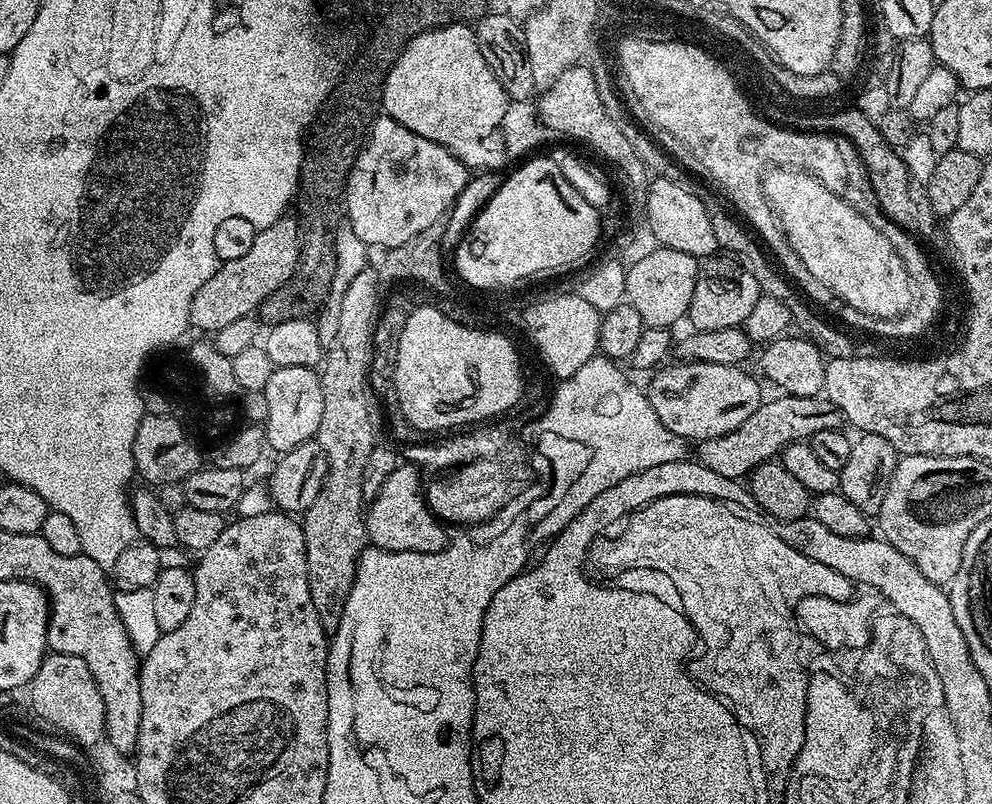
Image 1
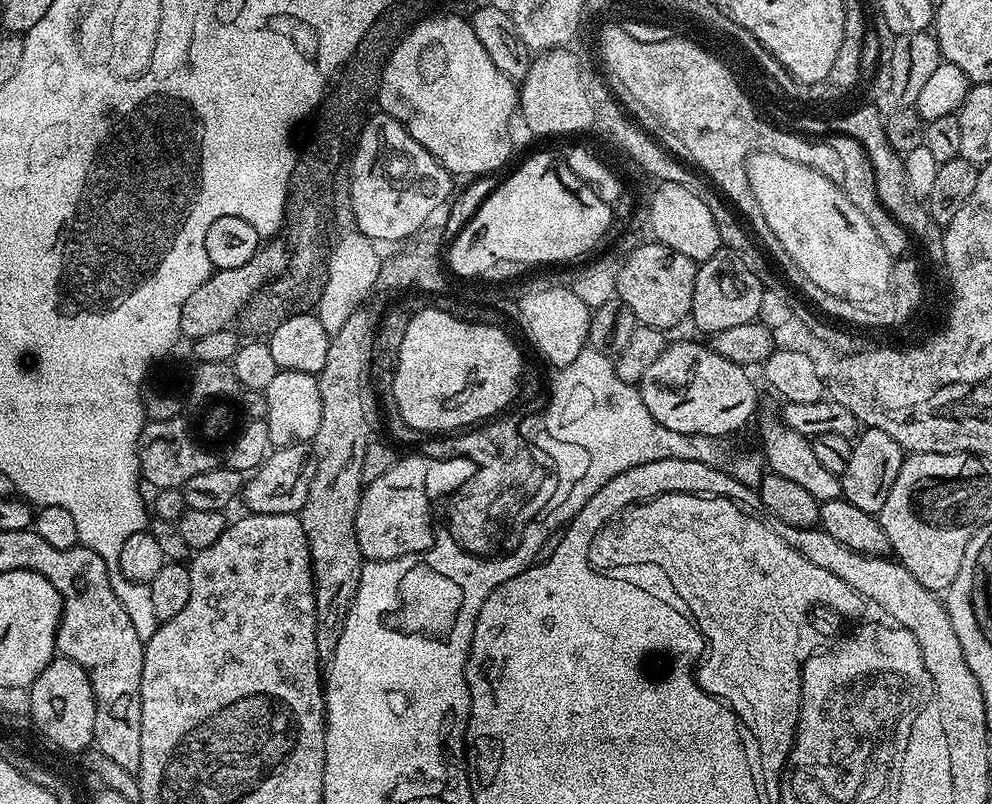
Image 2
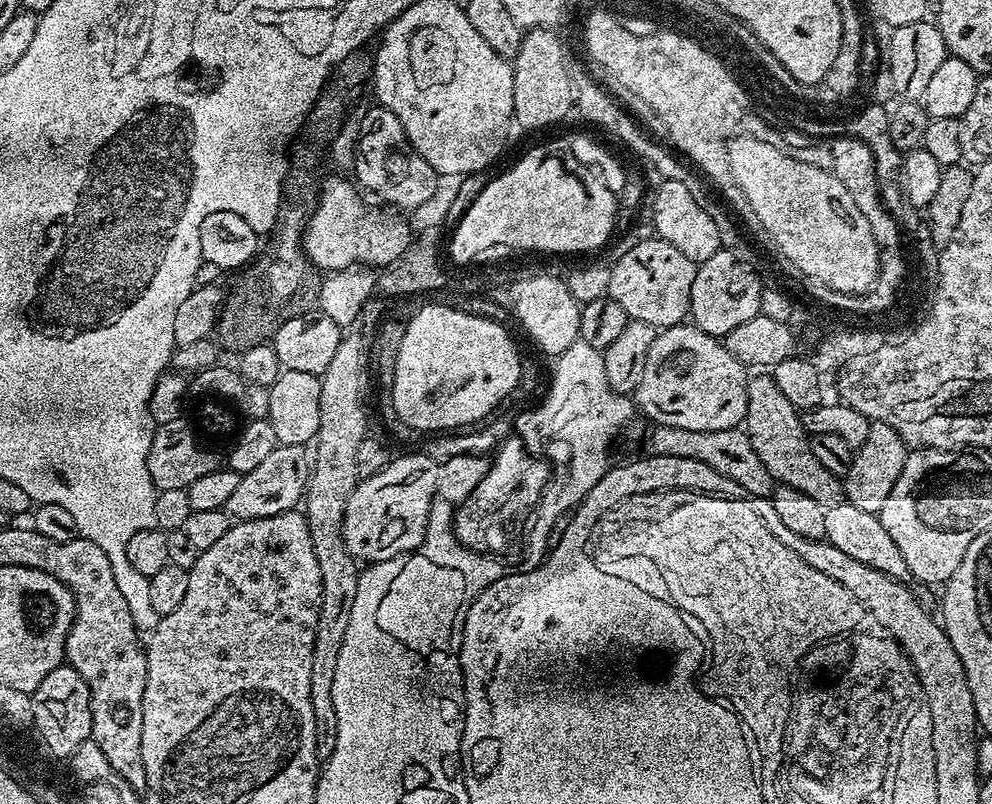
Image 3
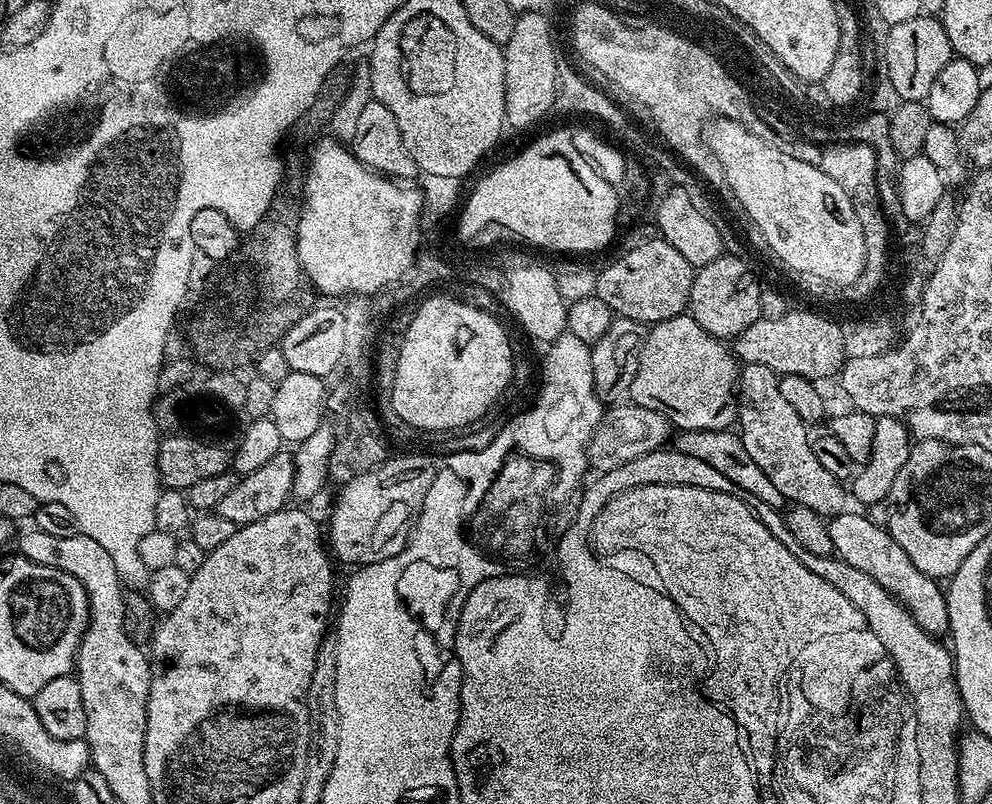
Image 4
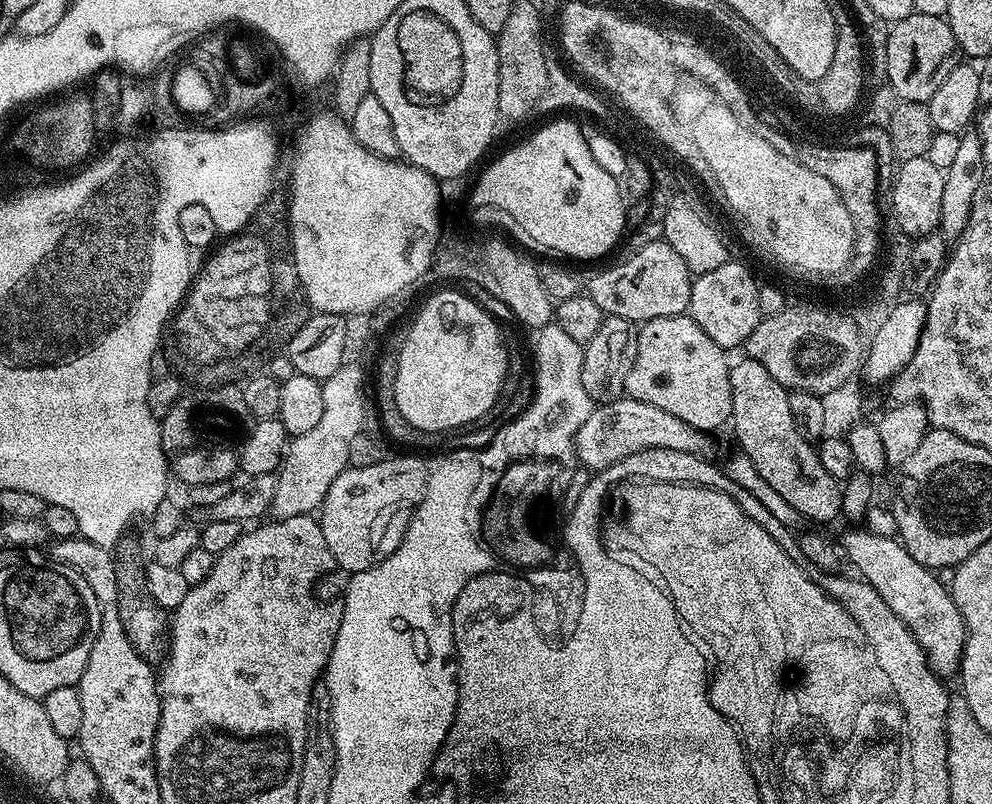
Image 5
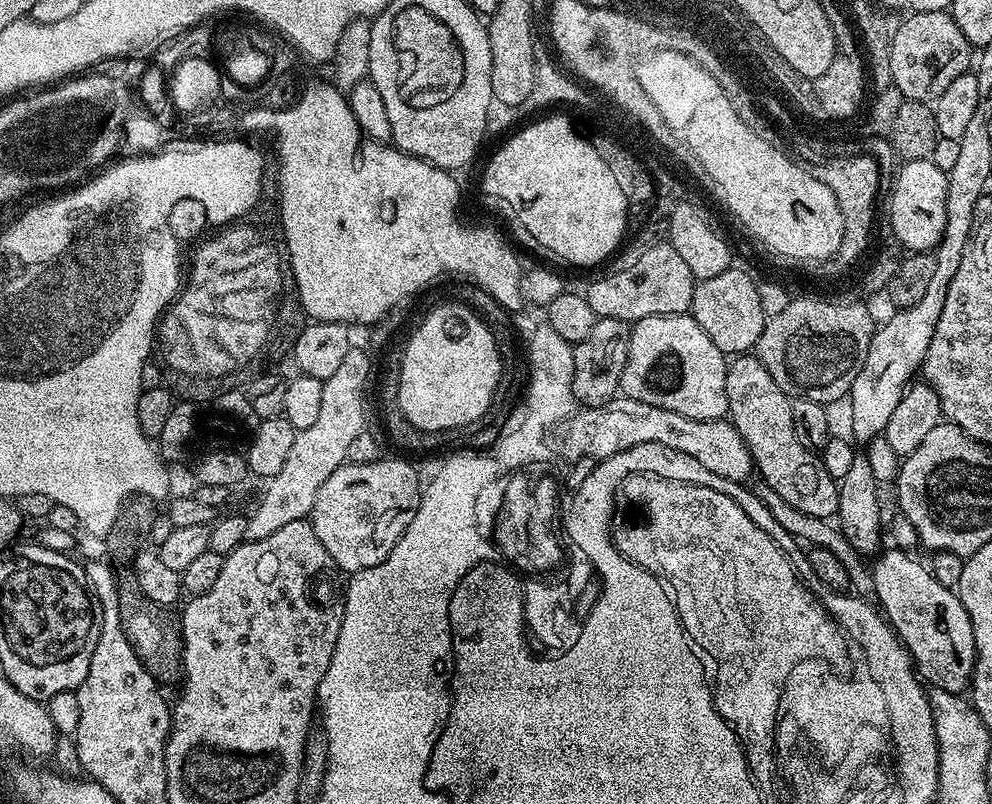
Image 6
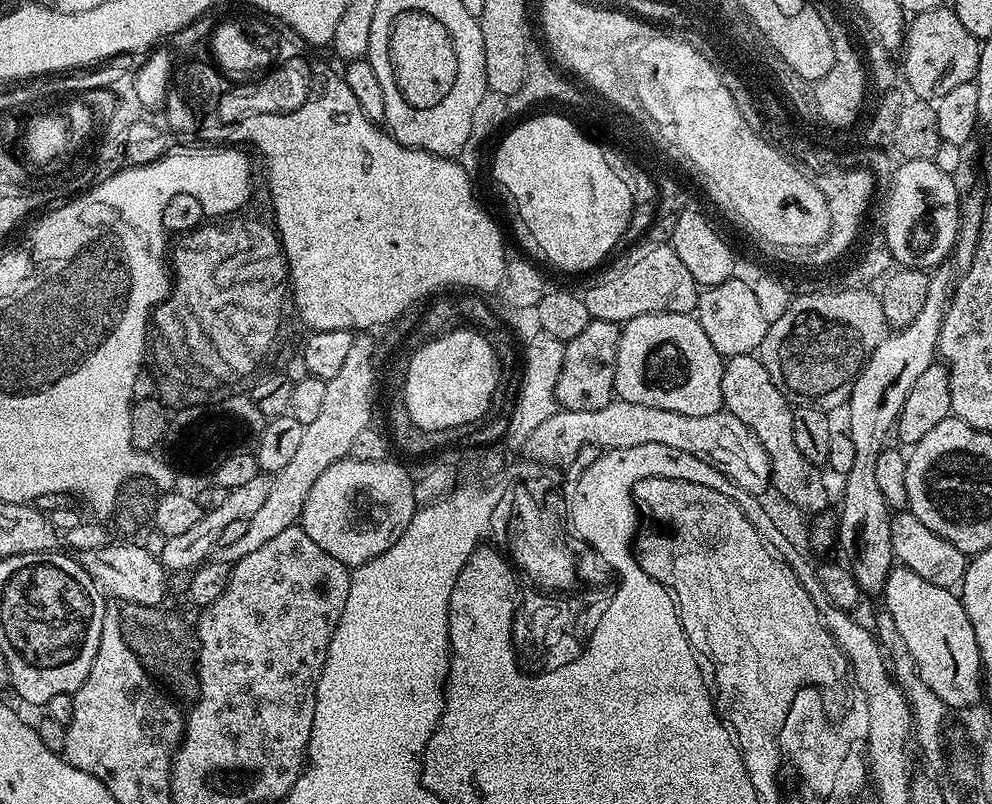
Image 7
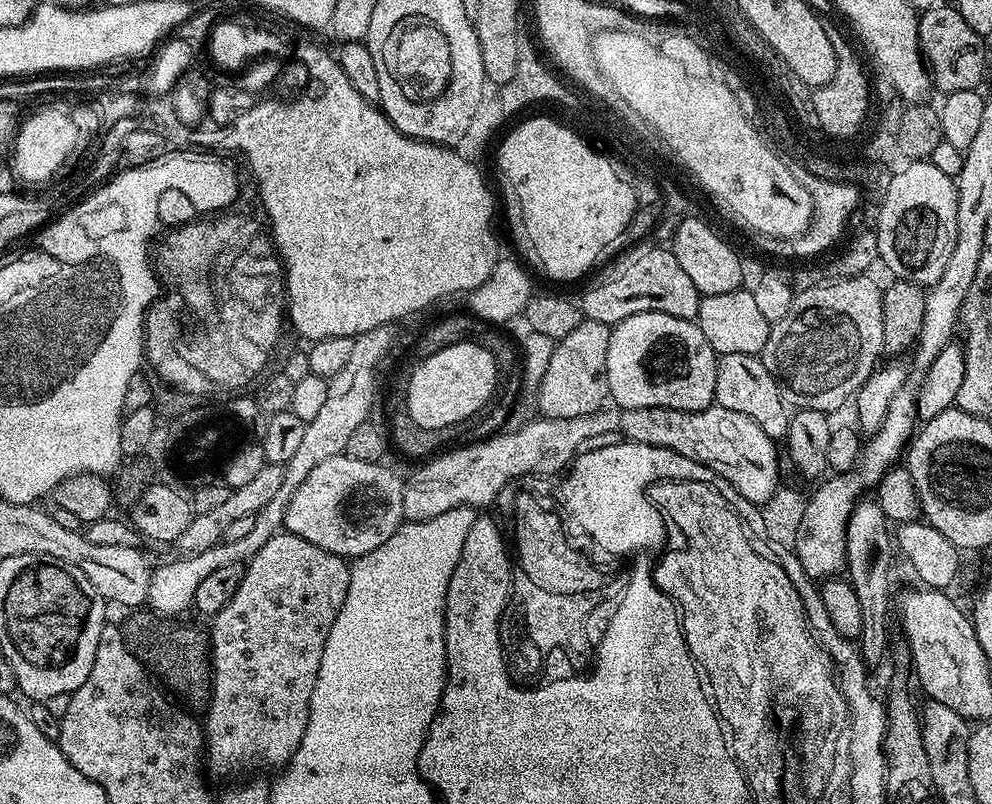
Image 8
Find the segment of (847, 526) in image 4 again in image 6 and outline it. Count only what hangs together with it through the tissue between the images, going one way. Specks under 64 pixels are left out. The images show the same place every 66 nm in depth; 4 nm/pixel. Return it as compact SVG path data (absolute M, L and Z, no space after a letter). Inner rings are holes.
M900 548L883 552L870 564L876 600L888 623L912 656L917 673L932 688L967 693L972 682L972 671L976 668L976 643L970 614L966 614L959 595L953 589L951 592L926 565L919 564L910 553Z

